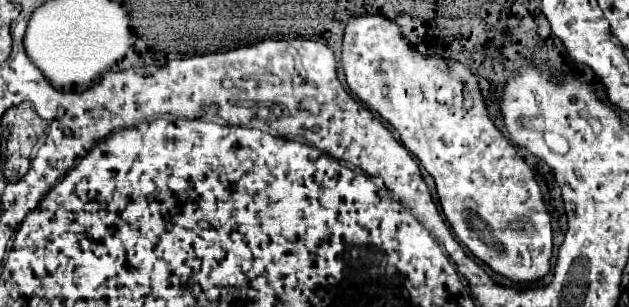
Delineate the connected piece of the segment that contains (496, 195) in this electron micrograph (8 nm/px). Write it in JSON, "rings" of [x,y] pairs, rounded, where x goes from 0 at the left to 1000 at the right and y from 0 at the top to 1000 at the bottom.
{"rings":[[[561,52],[555,65],[545,117],[542,208],[555,293],[634,430],[641,476],[660,502],[688,573],[701,684],[730,788],[774,866],[819,919],[863,906],[876,879],[876,710],[847,554],[777,391],[758,254],[730,202],[692,176],[669,182],[653,163],[650,137],[641,130],[634,85],[606,52]]]}

